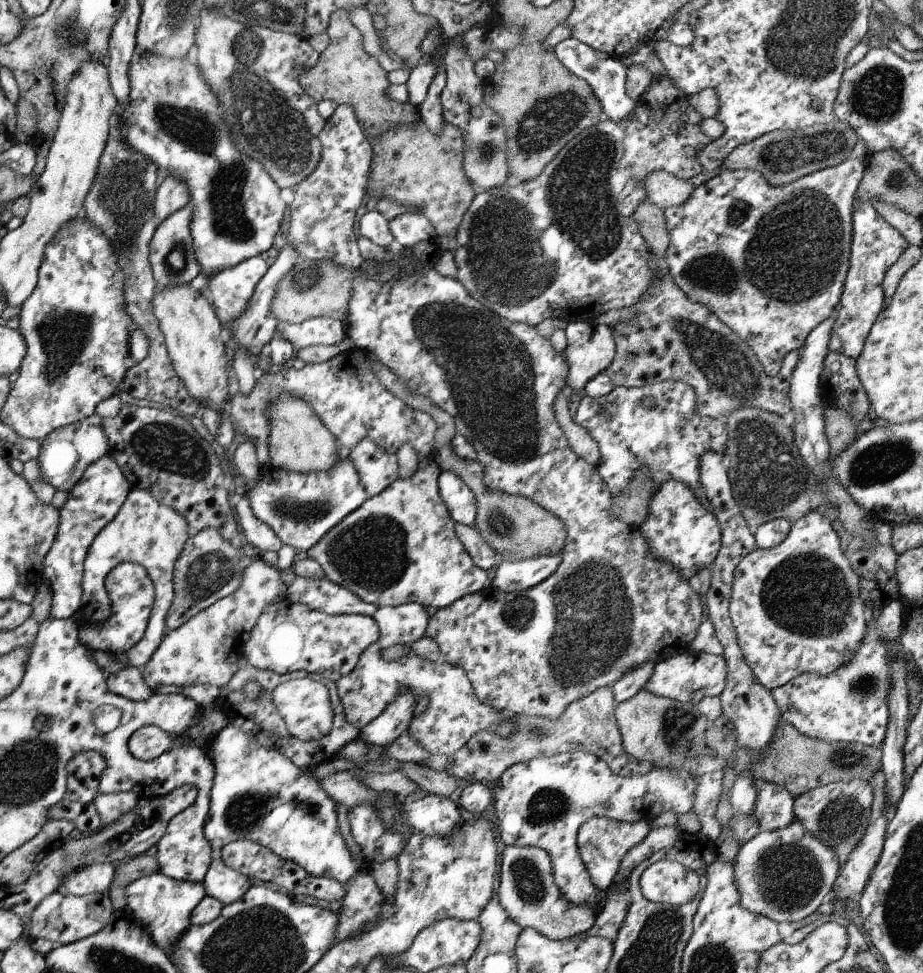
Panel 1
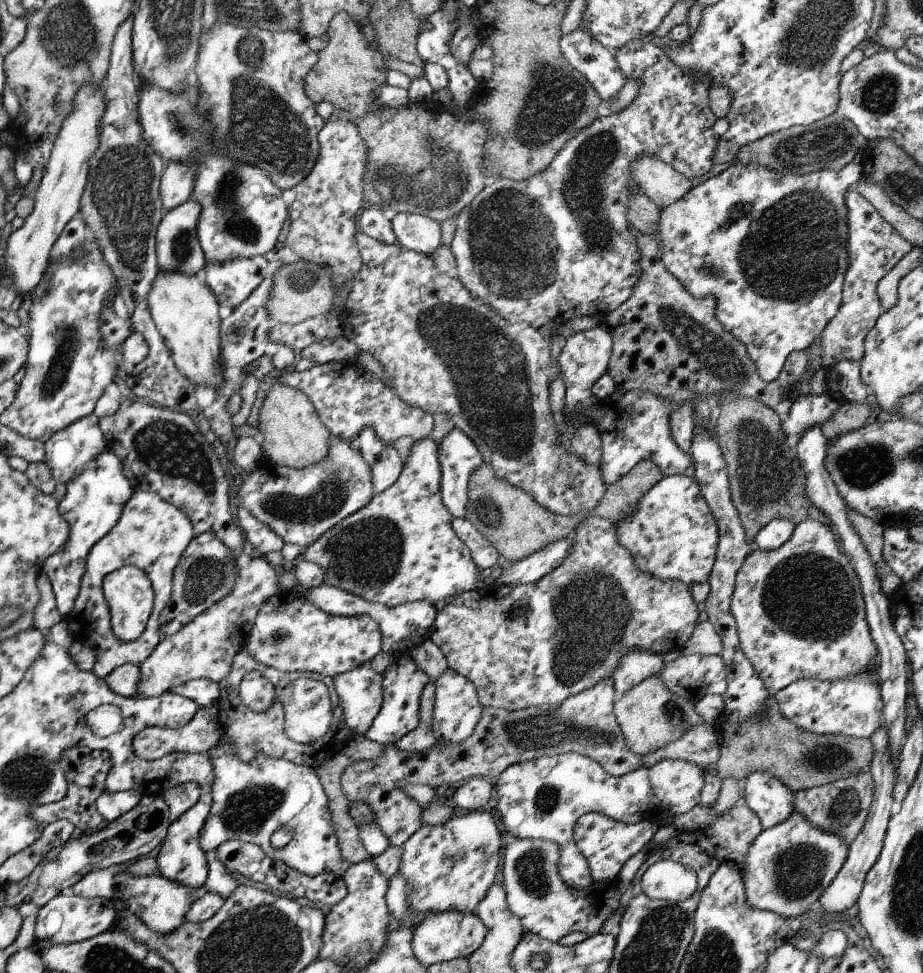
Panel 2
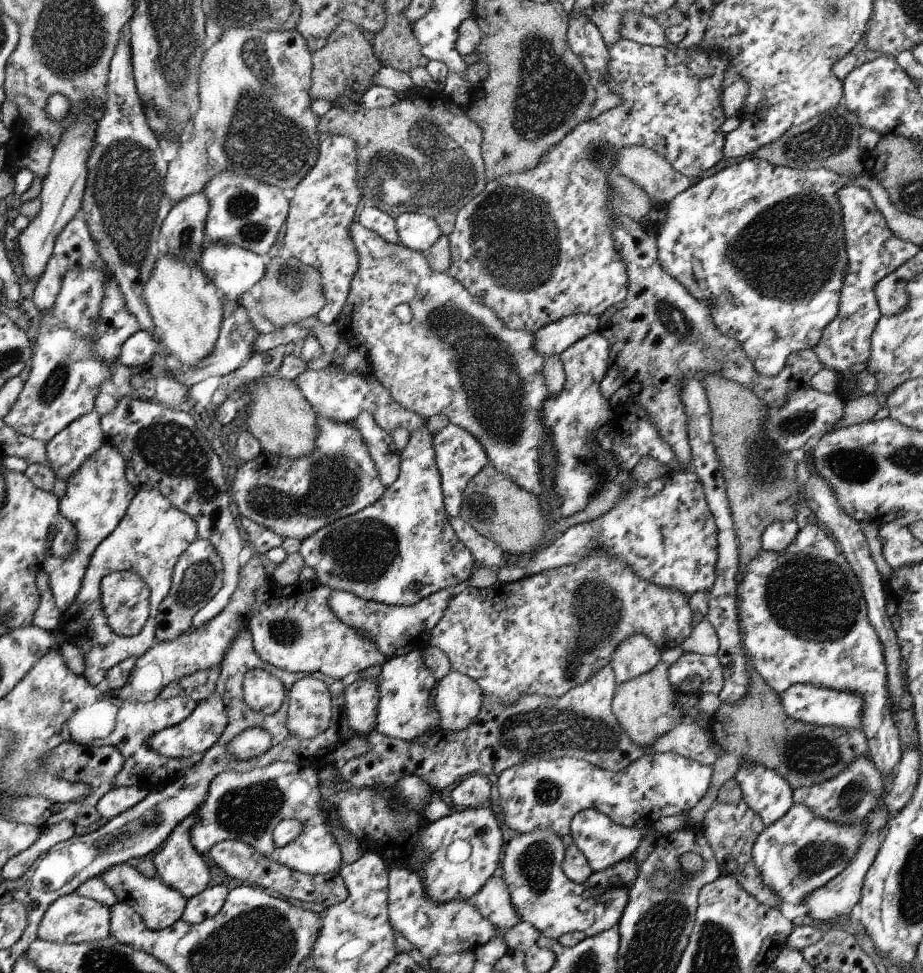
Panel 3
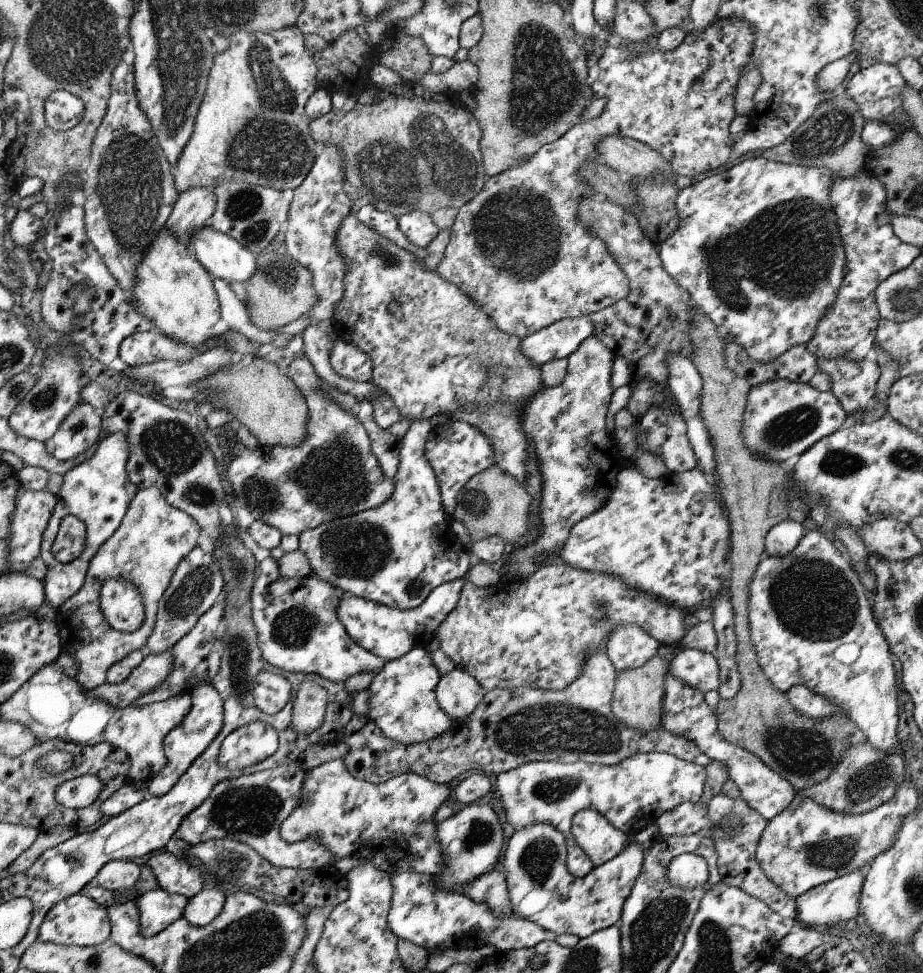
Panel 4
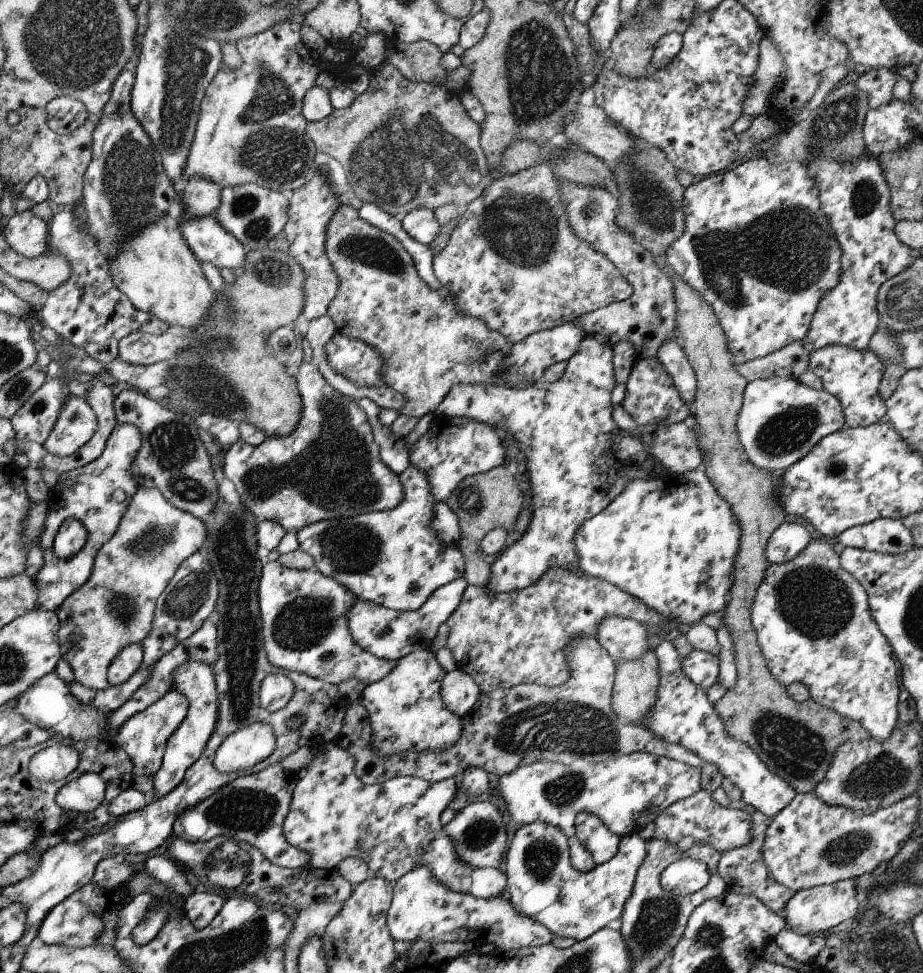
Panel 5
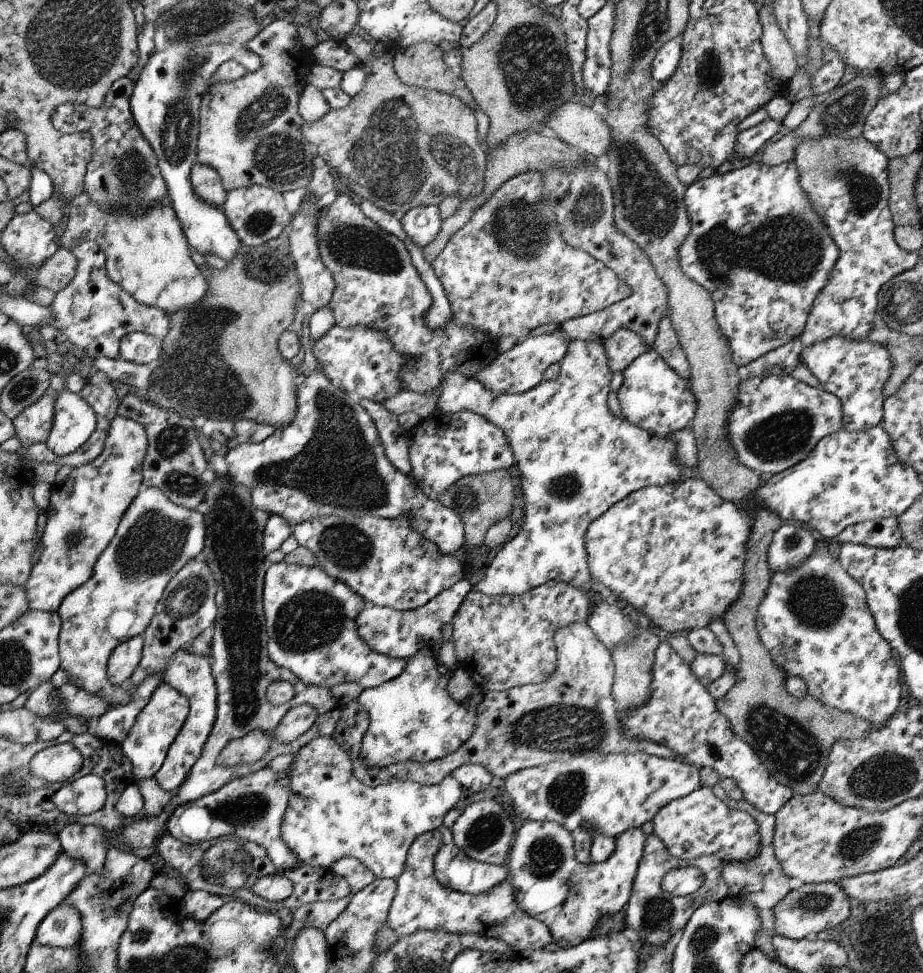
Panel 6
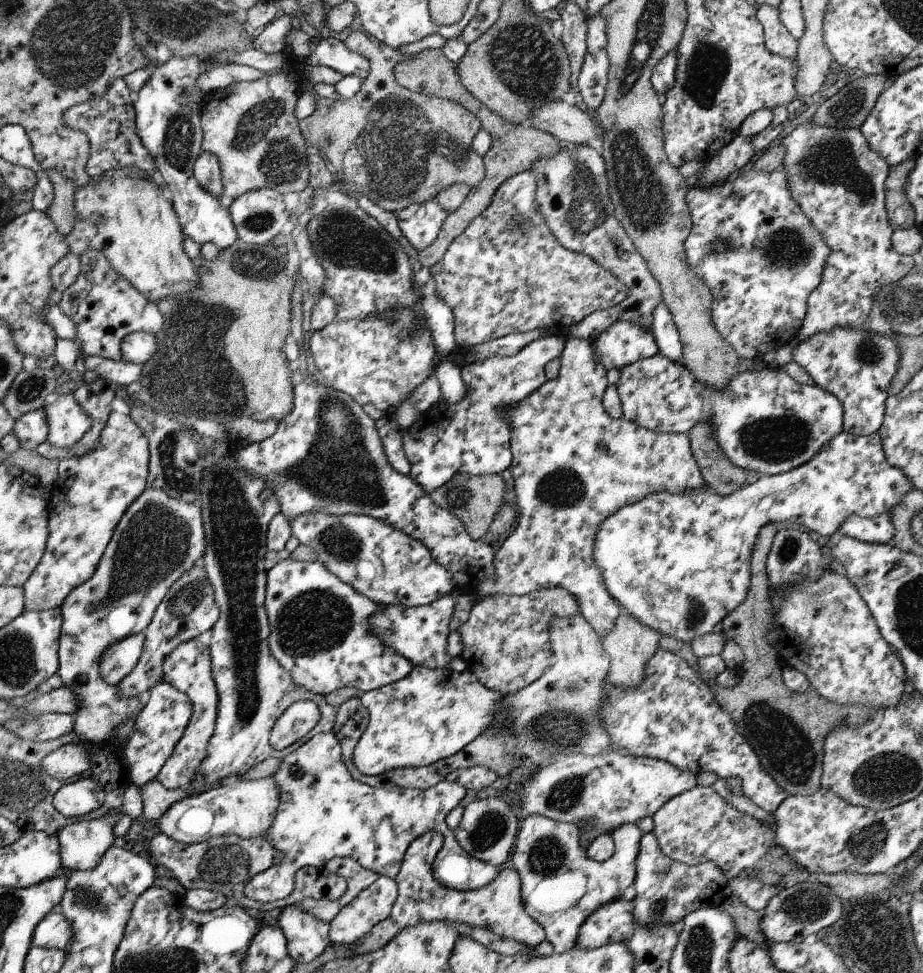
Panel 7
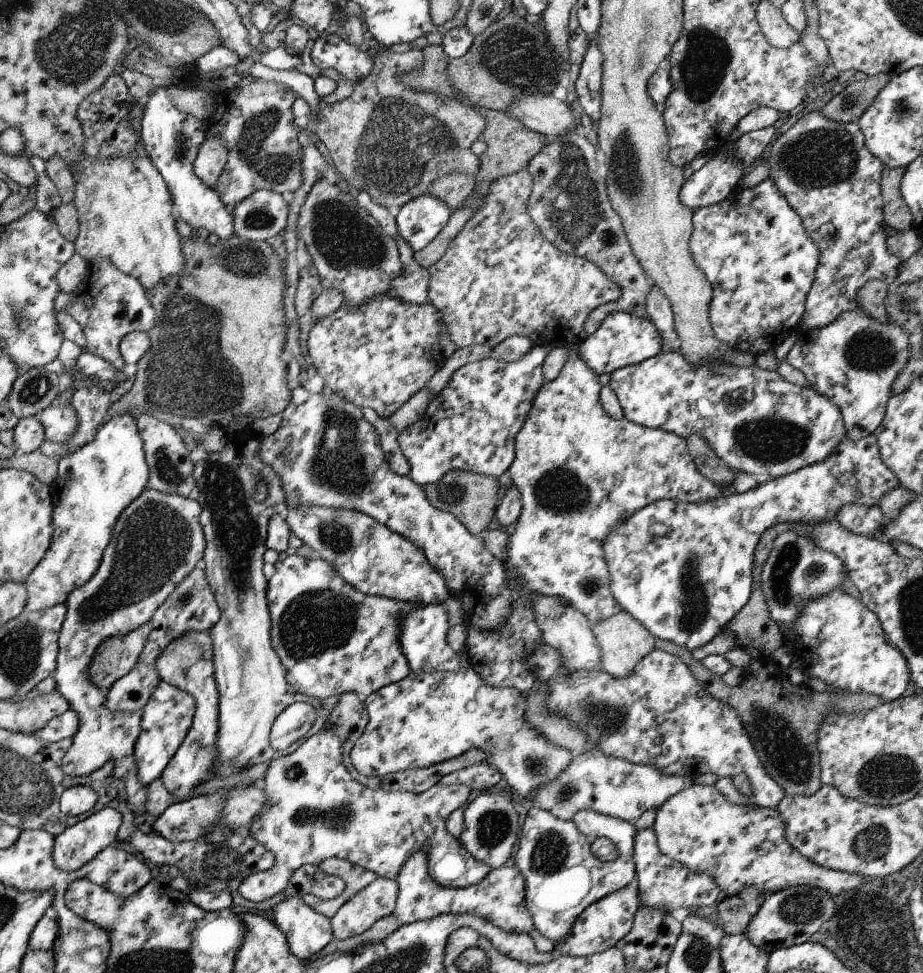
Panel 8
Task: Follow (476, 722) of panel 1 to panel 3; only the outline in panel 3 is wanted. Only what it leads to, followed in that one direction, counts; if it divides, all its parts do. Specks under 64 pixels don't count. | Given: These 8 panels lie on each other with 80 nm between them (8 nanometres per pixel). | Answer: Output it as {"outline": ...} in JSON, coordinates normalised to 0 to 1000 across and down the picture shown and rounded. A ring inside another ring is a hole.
{"outline":[[[490,690],[478,694],[472,704],[472,732],[477,734],[477,751],[505,752],[523,728],[523,711],[518,701],[502,692]],[[377,698],[373,709],[373,728],[377,746],[388,755],[399,754],[410,742],[412,709],[406,698]]]}

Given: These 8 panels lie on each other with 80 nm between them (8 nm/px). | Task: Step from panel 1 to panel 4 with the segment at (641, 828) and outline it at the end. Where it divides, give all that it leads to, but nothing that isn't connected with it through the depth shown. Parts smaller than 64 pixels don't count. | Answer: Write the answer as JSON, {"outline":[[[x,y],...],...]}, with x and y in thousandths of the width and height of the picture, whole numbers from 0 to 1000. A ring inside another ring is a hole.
{"outline":[[[636,831],[628,834],[619,846],[619,855],[624,863],[625,869],[633,874],[633,878],[639,882],[639,886],[645,891],[652,890],[676,876],[676,872],[680,872],[683,863],[687,860],[680,859],[678,855],[665,851],[661,845],[655,841],[654,837],[648,836],[646,832]]]}

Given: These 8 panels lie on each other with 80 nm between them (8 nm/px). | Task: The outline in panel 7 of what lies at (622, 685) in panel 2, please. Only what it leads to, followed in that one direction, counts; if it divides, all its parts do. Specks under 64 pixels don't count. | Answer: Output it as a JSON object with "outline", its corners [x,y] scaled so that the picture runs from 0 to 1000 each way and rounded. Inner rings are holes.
{"outline":[[[613,347],[613,356],[610,358],[608,366],[608,377],[606,385],[601,390],[593,391],[587,398],[580,401],[574,407],[564,411],[560,416],[549,423],[549,429],[554,432],[554,454],[555,465],[557,466],[557,475],[550,482],[550,492],[555,495],[555,503],[559,505],[561,541],[557,547],[553,549],[536,566],[536,591],[529,596],[524,596],[519,602],[518,612],[534,613],[534,612],[569,612],[585,605],[601,605],[608,604],[619,608],[626,617],[627,629],[634,633],[636,638],[645,645],[645,649],[651,654],[654,654],[665,643],[667,635],[676,630],[676,625],[668,619],[664,613],[658,607],[654,595],[651,592],[651,586],[645,579],[645,553],[650,543],[650,539],[655,535],[660,529],[672,524],[676,519],[686,519],[694,515],[707,507],[722,505],[732,509],[735,507],[743,507],[744,505],[754,505],[763,503],[765,497],[756,478],[753,475],[749,464],[749,454],[744,445],[719,445],[717,443],[707,443],[676,430],[662,430],[654,417],[652,416],[652,407],[654,402],[660,397],[658,390],[658,380],[648,374],[645,370],[645,359],[640,355],[640,350],[629,347]],[[477,372],[471,378],[478,399],[478,411],[492,417],[501,410],[505,410],[507,400],[499,384],[499,377],[492,372]]]}

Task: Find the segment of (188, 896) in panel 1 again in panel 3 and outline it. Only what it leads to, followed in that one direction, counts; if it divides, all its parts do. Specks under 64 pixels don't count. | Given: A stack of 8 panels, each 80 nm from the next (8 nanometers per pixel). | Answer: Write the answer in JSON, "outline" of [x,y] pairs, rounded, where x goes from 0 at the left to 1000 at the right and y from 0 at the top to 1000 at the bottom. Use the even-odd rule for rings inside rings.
{"outline":[[[138,887],[119,892],[112,900],[120,914],[130,919],[130,923],[146,935],[152,942],[155,943],[159,954],[167,957],[178,956],[182,953],[187,953],[196,945],[203,933],[204,924],[193,914],[185,913],[178,909],[172,902],[157,902],[148,892],[145,892]]]}

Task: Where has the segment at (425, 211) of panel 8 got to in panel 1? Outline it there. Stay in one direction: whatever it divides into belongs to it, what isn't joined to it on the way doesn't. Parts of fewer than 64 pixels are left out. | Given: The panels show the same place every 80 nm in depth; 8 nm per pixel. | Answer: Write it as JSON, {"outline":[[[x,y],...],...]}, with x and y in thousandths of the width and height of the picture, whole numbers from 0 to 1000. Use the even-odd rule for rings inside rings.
{"outline":[[[440,218],[421,228],[423,238],[438,257],[446,256],[446,253],[462,247],[473,246],[472,236],[467,227],[456,218]]]}

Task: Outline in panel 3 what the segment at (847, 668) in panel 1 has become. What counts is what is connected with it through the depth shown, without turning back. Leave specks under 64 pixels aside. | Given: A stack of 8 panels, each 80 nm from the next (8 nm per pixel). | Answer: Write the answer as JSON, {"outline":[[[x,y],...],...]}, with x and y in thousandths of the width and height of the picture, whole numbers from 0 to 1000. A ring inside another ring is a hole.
{"outline":[[[866,702],[844,714],[852,736],[856,736],[858,740],[867,740],[871,744],[891,746],[891,748],[925,748],[934,751],[934,734],[938,719],[934,719],[934,715],[930,713]]]}

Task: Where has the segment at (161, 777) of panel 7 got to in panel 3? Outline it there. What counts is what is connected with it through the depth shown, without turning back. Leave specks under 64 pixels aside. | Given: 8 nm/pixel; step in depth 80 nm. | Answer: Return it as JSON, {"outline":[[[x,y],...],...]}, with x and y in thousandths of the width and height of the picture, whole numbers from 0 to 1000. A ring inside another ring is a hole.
{"outline":[[[232,711],[223,719],[216,721],[215,727],[208,732],[208,735],[203,740],[199,740],[198,743],[165,754],[160,758],[160,763],[158,763],[158,767],[165,769],[169,775],[173,775],[173,777],[178,777],[181,780],[212,780],[221,776],[236,763],[238,756],[241,756],[241,752],[245,749],[245,744],[246,735],[241,717],[238,717],[236,712]]]}

